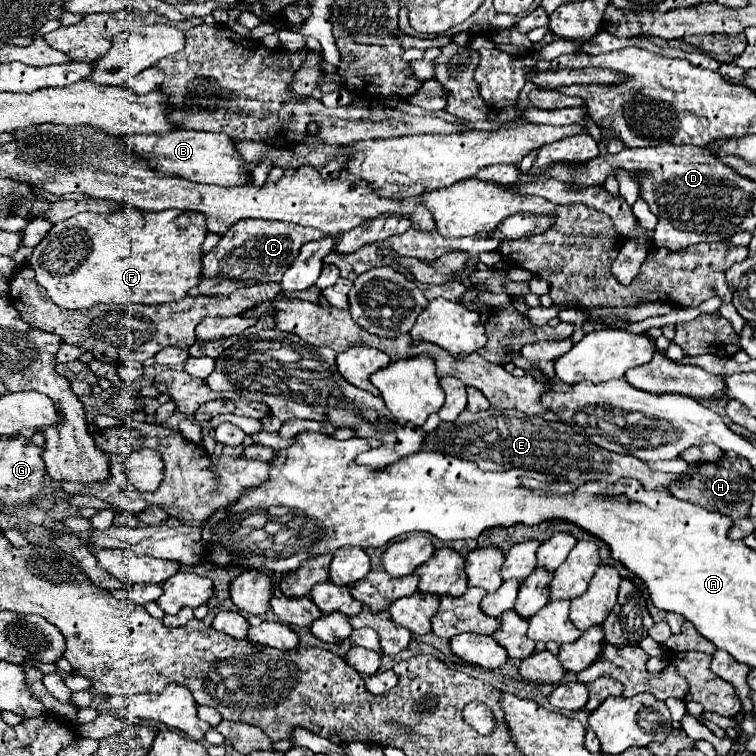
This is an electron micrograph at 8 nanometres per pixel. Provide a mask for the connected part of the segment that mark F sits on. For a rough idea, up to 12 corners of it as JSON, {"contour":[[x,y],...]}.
{"contour":[[196,211],[80,213],[30,267],[64,309],[180,301]]}

